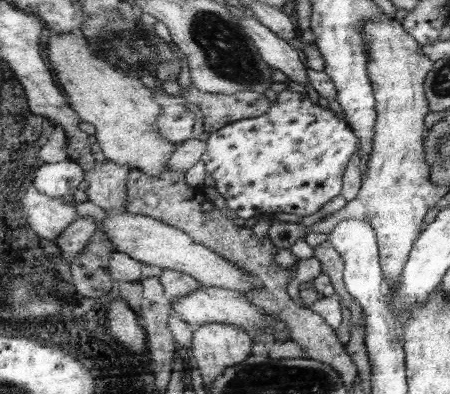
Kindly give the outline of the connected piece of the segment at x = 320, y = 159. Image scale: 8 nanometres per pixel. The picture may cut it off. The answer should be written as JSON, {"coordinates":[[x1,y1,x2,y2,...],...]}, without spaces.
{"coordinates":[[289,86,276,90,277,99,265,115,246,118,211,133,203,153,207,174,215,179,215,188,225,198,237,217,248,220,258,212,274,213,287,218,303,218,321,210,331,198,341,194,341,176,357,151,358,137,349,122,339,120,331,110,313,104,309,96,295,94]]}

